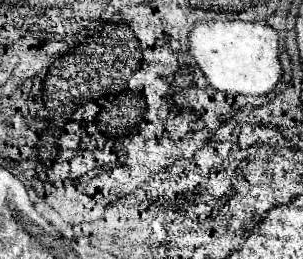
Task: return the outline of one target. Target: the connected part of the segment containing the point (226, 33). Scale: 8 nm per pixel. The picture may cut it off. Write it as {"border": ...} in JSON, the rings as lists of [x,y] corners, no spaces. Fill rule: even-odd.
{"border":[[[241,20],[197,22],[189,38],[189,54],[199,64],[209,86],[227,96],[263,96],[283,78],[279,62],[279,32],[269,24]]]}

